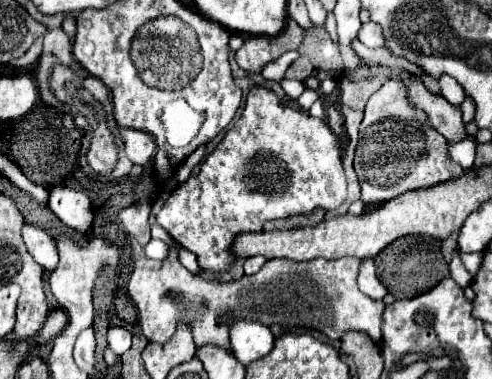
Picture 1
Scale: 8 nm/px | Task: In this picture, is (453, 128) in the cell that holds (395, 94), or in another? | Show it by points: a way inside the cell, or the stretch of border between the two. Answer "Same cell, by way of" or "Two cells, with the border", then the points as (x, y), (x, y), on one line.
Two cells, with the border (398, 78), (405, 86), (405, 89), (407, 89), (409, 103), (422, 109), (427, 114), (430, 124), (447, 139), (447, 142)

